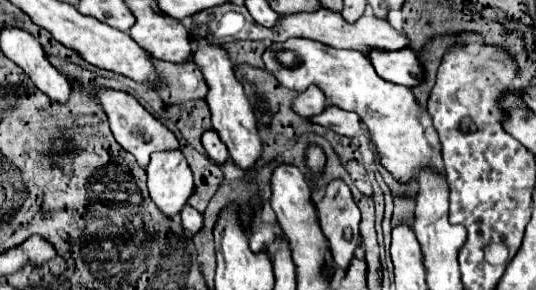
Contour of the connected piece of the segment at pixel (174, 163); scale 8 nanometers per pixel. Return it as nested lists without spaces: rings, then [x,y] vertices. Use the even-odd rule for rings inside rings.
[[[181,150],[155,152],[147,166],[149,196],[165,218],[175,218],[193,194],[193,174]]]

